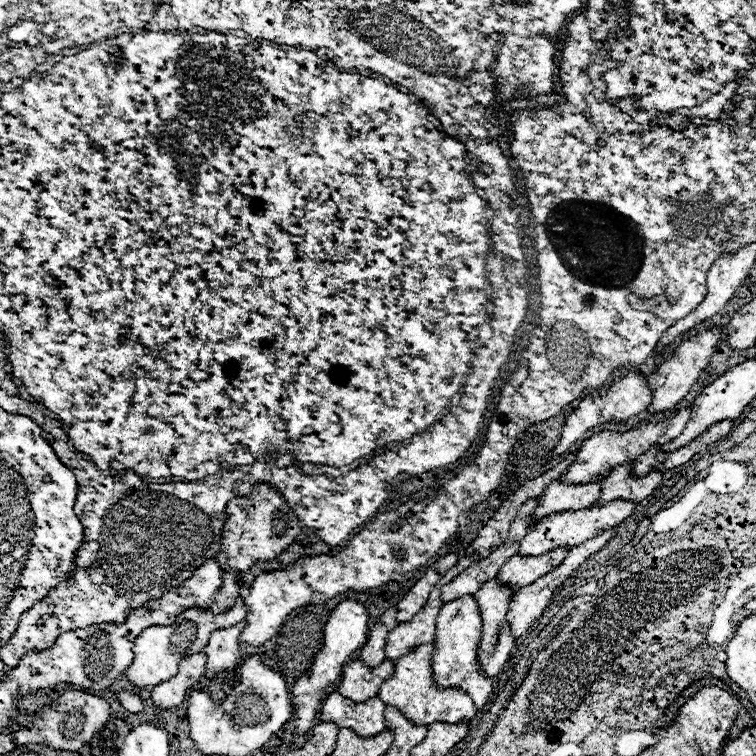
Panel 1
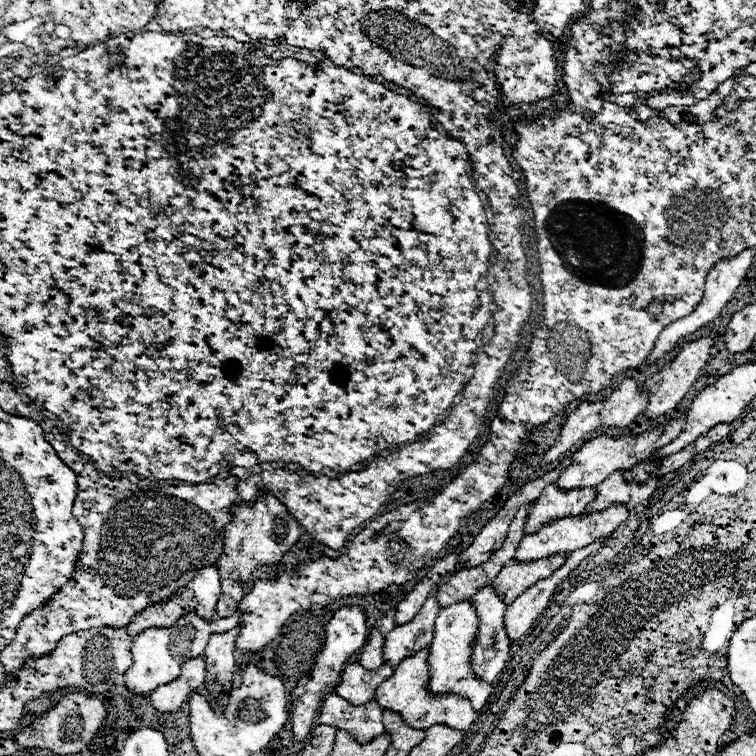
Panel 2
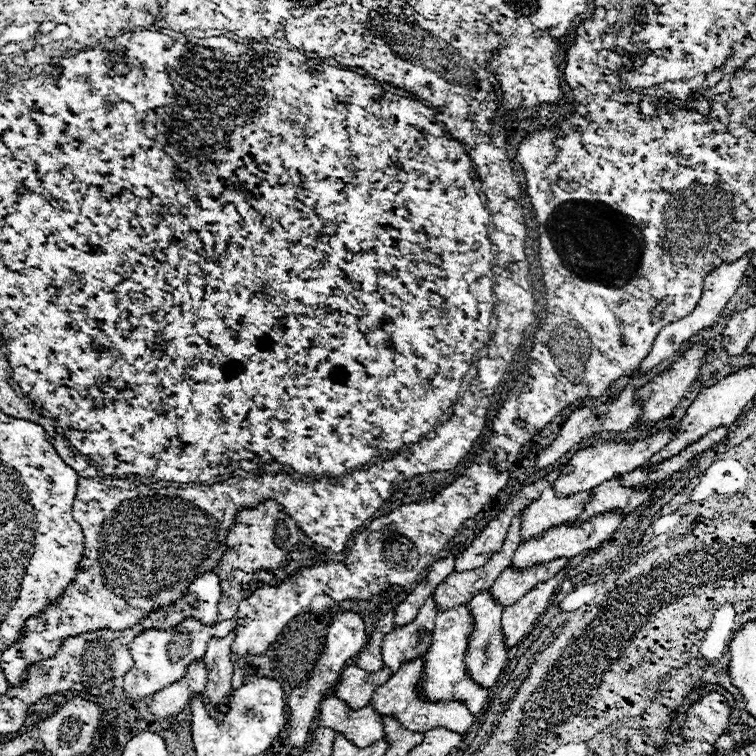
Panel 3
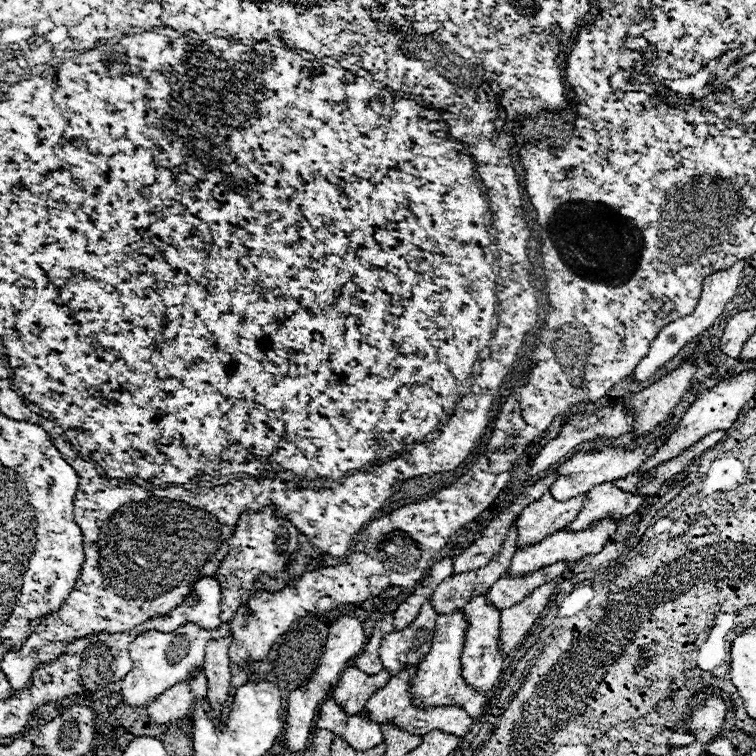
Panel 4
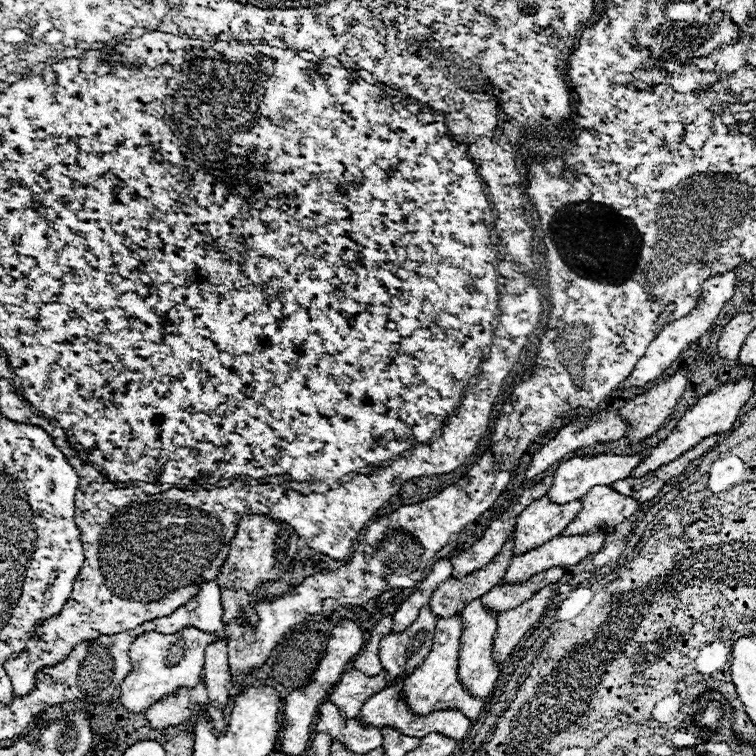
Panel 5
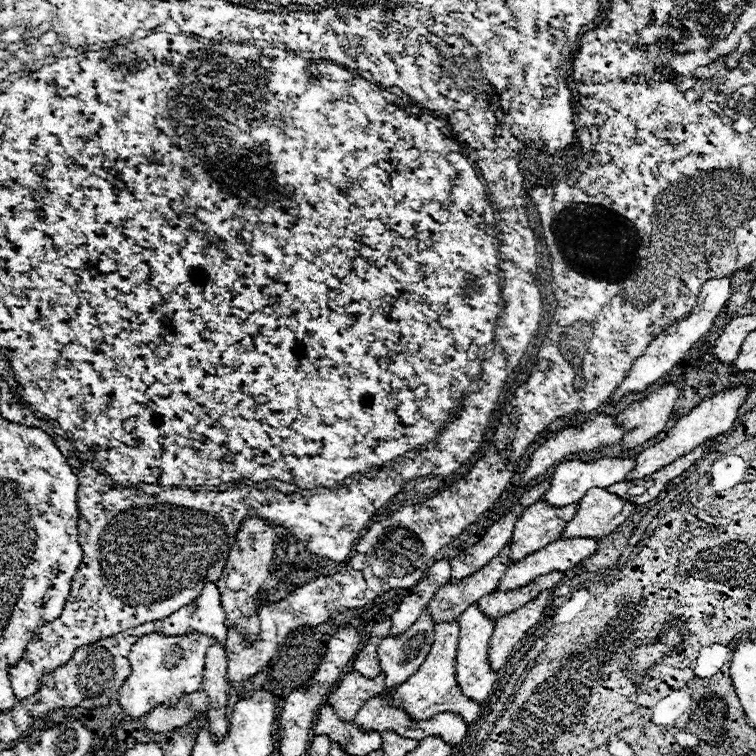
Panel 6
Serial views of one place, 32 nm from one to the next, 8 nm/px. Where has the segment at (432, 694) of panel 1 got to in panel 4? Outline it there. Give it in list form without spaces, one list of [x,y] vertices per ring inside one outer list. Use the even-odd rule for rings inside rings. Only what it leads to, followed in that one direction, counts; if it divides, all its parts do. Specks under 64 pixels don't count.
[[[418,664],[414,666],[406,666],[402,672],[398,672],[398,676],[390,678],[386,682],[386,686],[380,688],[380,692],[376,692],[368,702],[366,702],[366,710],[372,712],[372,718],[380,724],[384,724],[386,720],[396,722],[402,730],[412,732],[412,734],[420,734],[424,736],[430,730],[444,730],[444,732],[452,732],[456,736],[464,736],[468,732],[468,728],[472,726],[472,718],[466,714],[466,710],[462,706],[430,706],[430,708],[418,708],[412,704],[412,694],[410,694],[410,680],[416,676],[418,672]]]

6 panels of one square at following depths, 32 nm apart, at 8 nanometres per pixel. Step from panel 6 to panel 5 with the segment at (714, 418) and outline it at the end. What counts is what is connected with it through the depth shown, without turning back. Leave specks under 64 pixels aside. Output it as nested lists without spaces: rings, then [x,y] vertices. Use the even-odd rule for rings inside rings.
[[[746,376],[740,378],[736,382],[726,382],[722,384],[718,390],[712,390],[710,394],[704,394],[698,398],[698,402],[680,418],[680,422],[676,424],[676,428],[668,434],[666,440],[662,440],[662,444],[658,444],[656,448],[652,448],[650,452],[644,454],[640,466],[632,472],[632,476],[646,476],[648,472],[660,468],[662,464],[668,464],[670,460],[678,458],[680,454],[684,454],[686,450],[694,448],[698,442],[702,442],[706,436],[716,434],[716,432],[728,432],[732,428],[732,424],[736,422],[736,416],[740,412],[740,408],[748,402],[748,398],[754,392],[754,376]]]

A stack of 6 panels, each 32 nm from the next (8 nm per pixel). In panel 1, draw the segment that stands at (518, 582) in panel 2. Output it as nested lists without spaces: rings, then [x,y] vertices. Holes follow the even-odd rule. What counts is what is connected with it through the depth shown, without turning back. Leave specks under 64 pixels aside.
[[[556,548],[554,552],[546,552],[542,556],[518,556],[518,554],[514,554],[502,566],[500,578],[504,582],[510,582],[518,592],[522,586],[532,584],[534,580],[538,580],[540,576],[544,576],[546,572],[550,572],[552,568],[562,564],[566,554],[568,554],[568,548]]]

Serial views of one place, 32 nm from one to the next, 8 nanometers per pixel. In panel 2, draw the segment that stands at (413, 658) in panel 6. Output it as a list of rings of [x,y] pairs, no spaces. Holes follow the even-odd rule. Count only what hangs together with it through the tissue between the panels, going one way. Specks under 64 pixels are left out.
[[[438,588],[430,592],[426,604],[420,608],[418,616],[410,624],[400,624],[394,628],[394,632],[386,636],[384,660],[390,662],[392,668],[396,668],[398,662],[408,654],[414,654],[432,644],[434,620],[440,612],[440,604],[436,596],[438,596]]]

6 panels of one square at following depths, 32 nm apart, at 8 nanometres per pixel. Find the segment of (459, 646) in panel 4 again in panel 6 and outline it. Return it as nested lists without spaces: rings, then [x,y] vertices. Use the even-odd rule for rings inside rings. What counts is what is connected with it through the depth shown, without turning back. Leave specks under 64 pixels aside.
[[[458,620],[454,622],[442,622],[436,624],[436,632],[434,632],[434,644],[430,654],[426,656],[426,662],[418,668],[418,672],[414,672],[414,676],[410,676],[404,684],[400,684],[396,688],[396,692],[392,694],[392,700],[396,706],[404,706],[406,712],[416,718],[416,720],[426,720],[430,716],[434,716],[436,712],[458,712],[464,716],[466,722],[474,722],[478,712],[480,712],[480,704],[470,700],[468,696],[462,694],[458,682],[456,682],[456,650],[458,650],[458,638],[460,638],[460,626]]]

